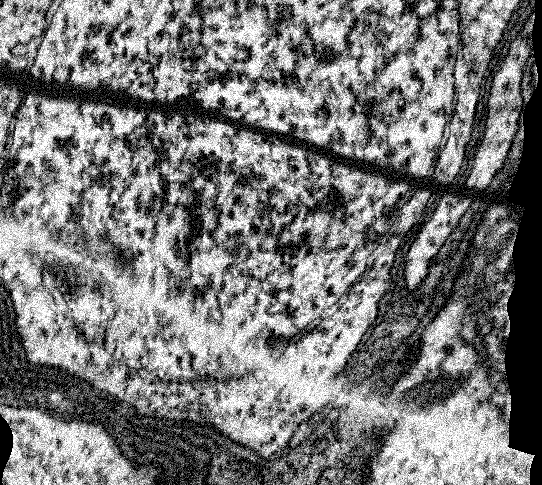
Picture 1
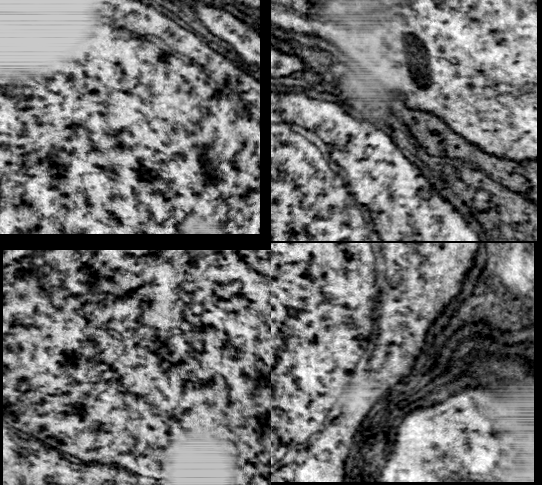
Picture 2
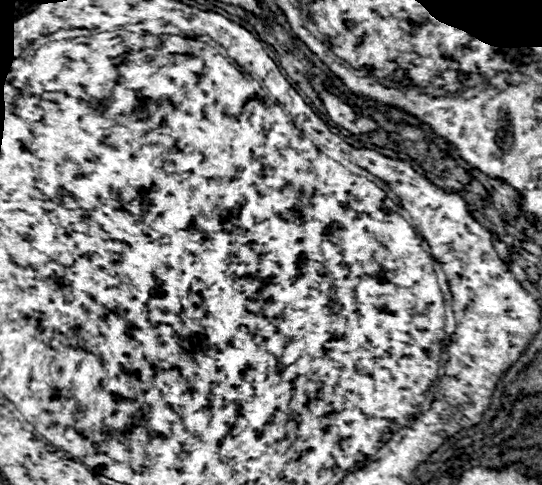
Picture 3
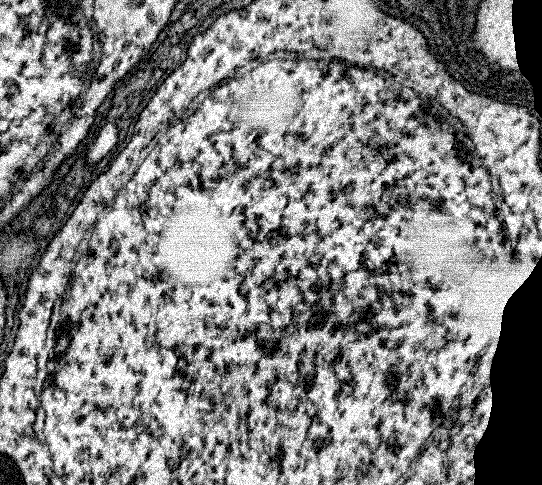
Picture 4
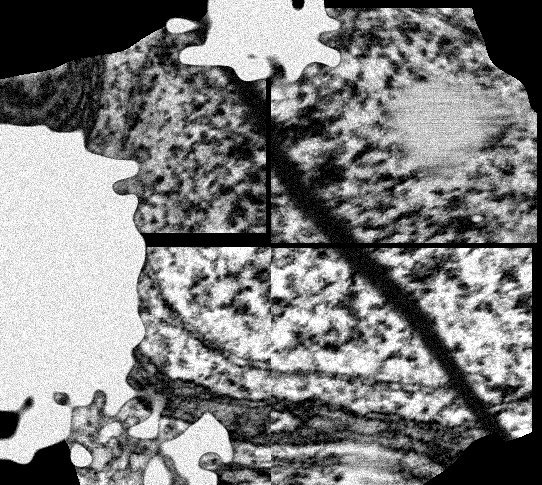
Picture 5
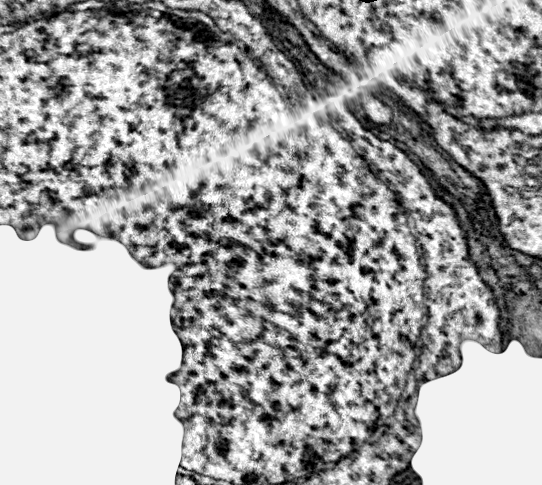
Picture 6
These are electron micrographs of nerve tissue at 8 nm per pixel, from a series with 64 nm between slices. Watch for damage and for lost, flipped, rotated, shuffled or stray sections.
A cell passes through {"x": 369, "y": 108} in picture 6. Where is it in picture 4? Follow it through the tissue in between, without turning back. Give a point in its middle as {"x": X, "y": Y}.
{"x": 107, "y": 138}

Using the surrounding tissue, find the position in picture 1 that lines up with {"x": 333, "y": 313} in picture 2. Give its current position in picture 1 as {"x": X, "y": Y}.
{"x": 193, "y": 344}

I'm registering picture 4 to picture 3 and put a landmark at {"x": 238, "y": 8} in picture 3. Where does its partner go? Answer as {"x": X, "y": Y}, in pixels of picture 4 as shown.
{"x": 11, "y": 286}

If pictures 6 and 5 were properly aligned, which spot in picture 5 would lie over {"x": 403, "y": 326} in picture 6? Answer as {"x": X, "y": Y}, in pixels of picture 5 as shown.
{"x": 148, "y": 219}

